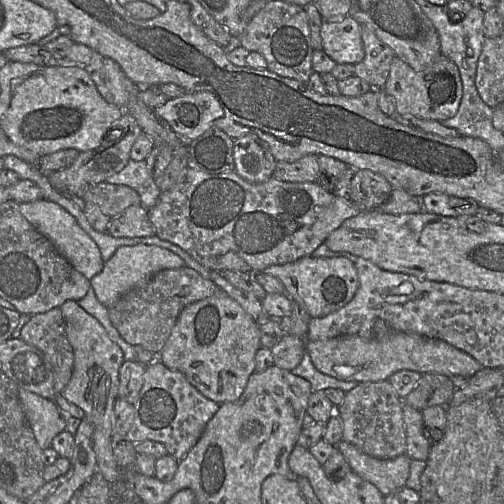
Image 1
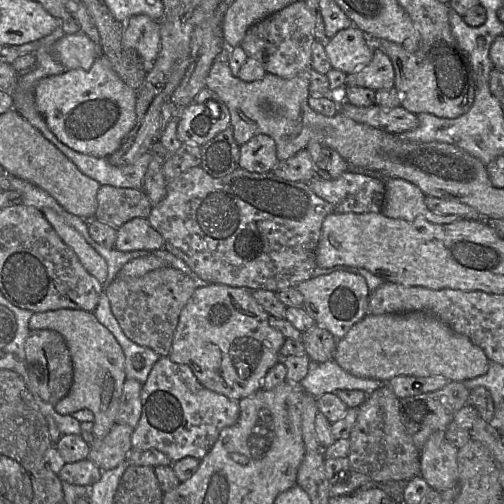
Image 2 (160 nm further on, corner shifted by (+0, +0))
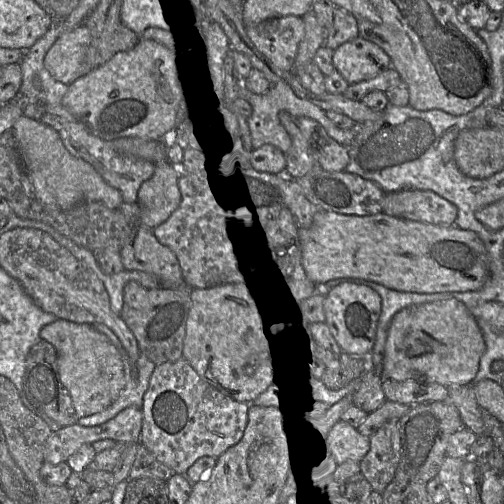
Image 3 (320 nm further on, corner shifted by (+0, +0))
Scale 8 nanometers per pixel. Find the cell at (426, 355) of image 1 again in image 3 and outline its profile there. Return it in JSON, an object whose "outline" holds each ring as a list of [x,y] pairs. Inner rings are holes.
{"outline":[[[455,298],[405,307],[392,318],[380,366],[382,378],[414,379],[449,386],[469,386],[476,377],[485,341],[475,317]]]}

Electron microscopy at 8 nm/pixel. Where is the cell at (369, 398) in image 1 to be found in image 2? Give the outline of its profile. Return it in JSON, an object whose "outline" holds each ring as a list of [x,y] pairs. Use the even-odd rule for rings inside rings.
{"outline":[[[382,383],[358,407],[347,457],[354,470],[369,476],[374,482],[409,481],[420,474],[420,452],[401,422],[399,401],[391,388]]]}

